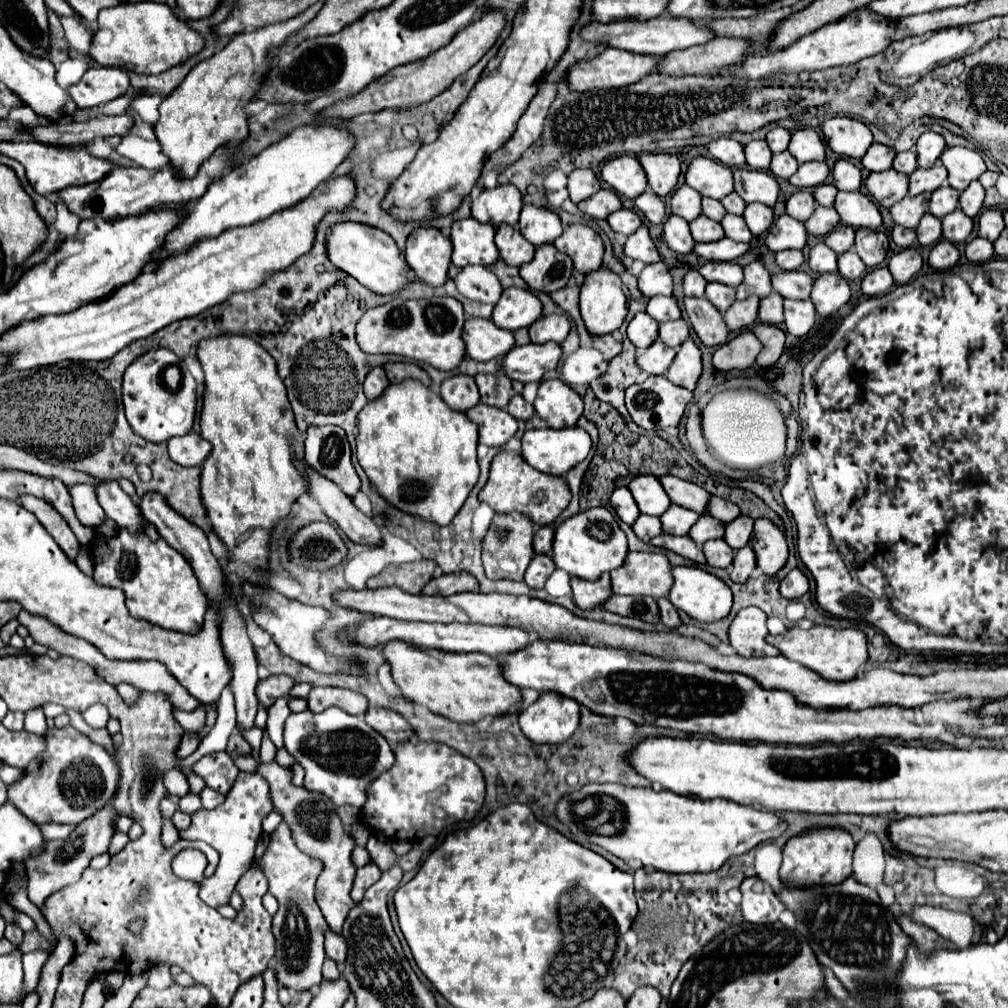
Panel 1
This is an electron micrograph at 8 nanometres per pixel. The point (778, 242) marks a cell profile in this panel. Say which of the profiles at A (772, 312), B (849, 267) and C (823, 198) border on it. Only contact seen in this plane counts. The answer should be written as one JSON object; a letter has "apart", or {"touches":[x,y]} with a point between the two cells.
{"A":"apart","B":"apart","C":"apart"}

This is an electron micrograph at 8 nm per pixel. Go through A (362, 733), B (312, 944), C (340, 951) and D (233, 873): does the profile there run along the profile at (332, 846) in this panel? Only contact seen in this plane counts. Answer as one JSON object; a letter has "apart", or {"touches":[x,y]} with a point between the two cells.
{"A":{"touches":[321,794]},"B":{"touches":[317,877]},"C":{"touches":[335,931]},"D":{"touches":[268,788]}}

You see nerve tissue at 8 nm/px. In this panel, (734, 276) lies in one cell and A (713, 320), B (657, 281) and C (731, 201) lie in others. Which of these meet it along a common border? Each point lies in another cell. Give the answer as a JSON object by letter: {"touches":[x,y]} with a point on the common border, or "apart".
{"A":"apart","B":"apart","C":"apart"}

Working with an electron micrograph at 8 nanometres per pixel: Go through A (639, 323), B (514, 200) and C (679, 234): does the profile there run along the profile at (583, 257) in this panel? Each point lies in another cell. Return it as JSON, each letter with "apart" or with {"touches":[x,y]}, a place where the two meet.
{"A":"apart","B":"apart","C":"apart"}

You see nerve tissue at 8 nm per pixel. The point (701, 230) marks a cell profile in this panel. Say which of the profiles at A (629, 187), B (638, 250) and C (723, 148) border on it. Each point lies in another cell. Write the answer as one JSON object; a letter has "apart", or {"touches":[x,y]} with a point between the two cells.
{"A":"apart","B":"apart","C":"apart"}

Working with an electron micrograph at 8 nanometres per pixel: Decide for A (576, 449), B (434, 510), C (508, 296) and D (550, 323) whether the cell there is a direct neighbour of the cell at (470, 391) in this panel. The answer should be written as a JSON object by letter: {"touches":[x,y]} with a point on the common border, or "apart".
{"A":"apart","B":{"touches":[447,403]},"C":"apart","D":"apart"}

